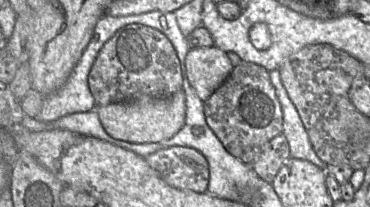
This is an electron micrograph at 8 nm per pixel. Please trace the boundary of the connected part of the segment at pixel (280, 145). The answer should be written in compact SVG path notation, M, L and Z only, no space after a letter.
M283 134L275 136L262 149L251 164L255 173L264 181L271 183L283 163L290 158L290 148Z

